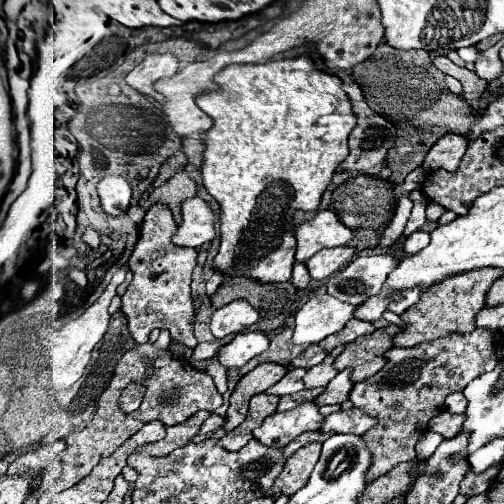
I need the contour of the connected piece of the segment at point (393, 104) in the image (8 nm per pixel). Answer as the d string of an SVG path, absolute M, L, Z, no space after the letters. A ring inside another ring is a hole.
M384 42L370 58L350 70L354 82L362 88L368 106L380 116L392 120L398 128L396 146L386 156L386 166L392 170L388 182L398 186L406 174L422 166L426 152L444 134L466 134L476 122L476 114L466 114L466 102L446 90L444 74L432 64L432 52L426 50L394 50Z

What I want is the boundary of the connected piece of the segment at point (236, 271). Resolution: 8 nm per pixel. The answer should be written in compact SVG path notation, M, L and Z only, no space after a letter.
M298 56L298 58L290 58L290 60L270 60L266 64L232 64L216 76L216 82L220 84L218 92L206 92L206 94L198 96L198 106L214 120L212 130L206 132L204 162L200 166L204 188L220 204L220 248L218 248L218 254L214 256L212 268L226 274L226 276L244 276L244 278L252 278L256 282L266 282L266 284L288 282L292 276L294 250L296 250L292 212L296 212L296 210L314 212L320 204L324 190L332 182L332 176L338 170L340 162L348 156L348 144L346 142L348 142L348 134L356 122L350 100L346 98L346 92L342 90L340 78L320 72L308 56Z

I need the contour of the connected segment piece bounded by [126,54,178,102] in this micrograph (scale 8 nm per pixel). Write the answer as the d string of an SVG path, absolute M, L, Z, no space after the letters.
M150 54L126 76L126 84L130 84L138 92L152 96L160 102L164 98L158 92L154 92L154 82L160 78L174 76L176 72L178 72L178 58L176 56L172 56L172 54Z

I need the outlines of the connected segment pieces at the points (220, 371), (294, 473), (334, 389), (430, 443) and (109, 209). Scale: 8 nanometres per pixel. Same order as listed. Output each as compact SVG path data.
M212 362L206 372L212 376L214 384L216 384L216 390L218 390L220 394L224 394L224 392L226 392L226 380L228 380L226 368L224 368L224 366L218 366L218 362Z
M312 442L304 448L300 448L298 452L294 452L286 464L284 470L280 472L280 476L276 478L274 486L270 488L270 496L278 498L278 496L292 496L294 492L298 492L310 478L310 472L314 468L314 464L320 458L320 444Z
M342 370L342 372L338 372L338 374L332 378L332 382L326 386L324 394L320 394L314 402L316 402L318 406L324 406L324 404L341 404L340 407L343 410L352 408L353 404L348 400L350 390L352 390L352 386L354 386L350 374L352 374L352 370Z
M428 430L428 432L418 440L418 446L416 446L416 454L418 454L418 458L420 458L420 460L430 458L442 440L444 440L444 438L442 438L440 434Z
M106 176L98 182L98 194L104 212L110 216L120 216L130 206L132 188L122 176Z

